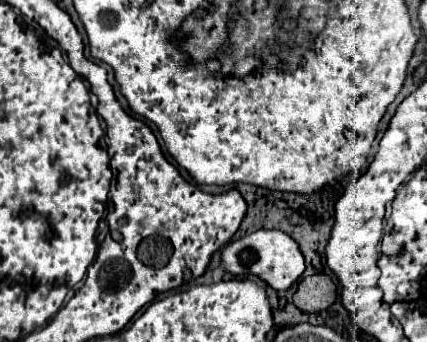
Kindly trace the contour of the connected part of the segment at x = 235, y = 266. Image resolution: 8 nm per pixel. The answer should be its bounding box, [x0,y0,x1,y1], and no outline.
[220,229,304,291]

